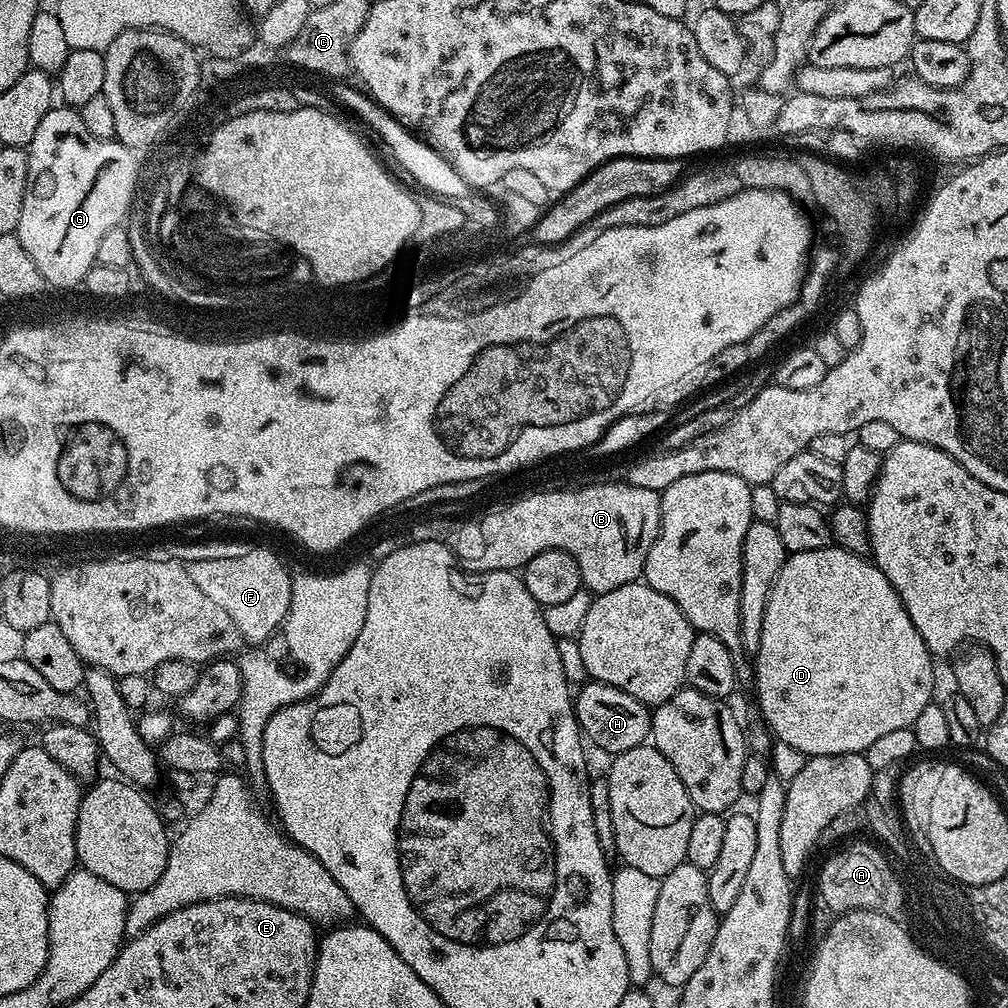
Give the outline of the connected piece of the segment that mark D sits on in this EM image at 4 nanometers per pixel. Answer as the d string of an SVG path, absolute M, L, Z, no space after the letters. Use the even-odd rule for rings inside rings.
M835 546L794 552L785 559L782 570L768 595L766 618L762 618L762 638L758 650L754 653L756 700L760 703L760 712L764 715L765 722L768 723L767 731L775 739L777 736L782 743L789 744L796 752L805 752L803 755L808 758L851 752L863 754L875 740L882 738L885 734L911 728L914 718L918 718L920 711L933 703L932 663L934 663L934 657L928 651L926 642L922 642L922 634L918 634L914 622L910 622L910 614L906 614L906 606L902 606L902 598L898 598L886 574L882 574L882 570L876 567L871 559L856 556L853 552L847 552L845 548Z

